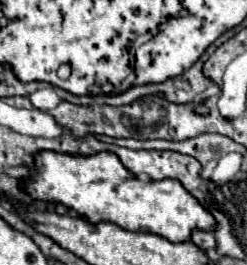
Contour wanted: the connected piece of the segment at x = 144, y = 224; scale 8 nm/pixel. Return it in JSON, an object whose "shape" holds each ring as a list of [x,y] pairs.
{"shape":[[[41,151],[35,155],[35,177],[27,177],[23,183],[23,189],[33,195],[33,199],[41,201],[55,201],[69,209],[73,209],[77,215],[85,215],[91,223],[109,221],[115,223],[127,231],[143,231],[143,233],[155,233],[161,235],[173,243],[177,241],[189,241],[191,233],[195,229],[201,231],[213,231],[217,229],[217,221],[189,191],[177,181],[177,179],[163,179],[163,181],[141,181],[135,175],[123,167],[123,163],[113,153],[97,153],[89,157],[75,157],[75,155],[63,155],[53,151]]]}

